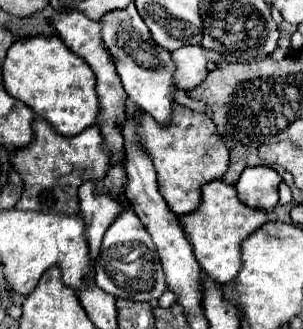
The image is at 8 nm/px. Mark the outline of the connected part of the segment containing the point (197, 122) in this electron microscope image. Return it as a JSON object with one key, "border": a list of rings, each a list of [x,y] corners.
{"border":[[[172,104],[172,116],[168,124],[160,126],[148,112],[136,110],[134,118],[138,122],[136,138],[148,152],[156,174],[158,174],[158,190],[164,196],[168,208],[176,214],[188,214],[196,210],[200,204],[200,188],[210,180],[220,180],[228,170],[230,152],[224,146],[222,138],[216,134],[216,126],[206,114],[194,112],[186,106]]]}

